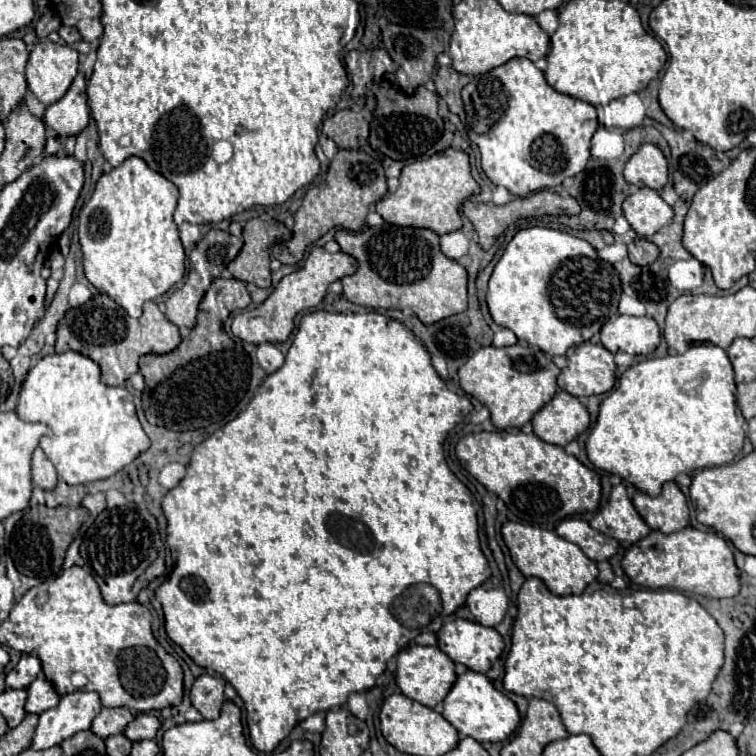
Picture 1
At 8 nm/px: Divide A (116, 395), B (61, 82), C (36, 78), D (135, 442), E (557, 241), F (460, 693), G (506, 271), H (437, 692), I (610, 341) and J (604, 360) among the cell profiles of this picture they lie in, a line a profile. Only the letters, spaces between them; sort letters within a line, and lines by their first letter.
A D
B C
E G
F
H
I
J

